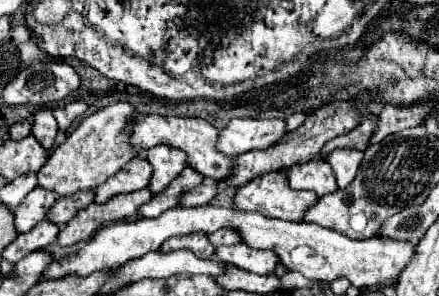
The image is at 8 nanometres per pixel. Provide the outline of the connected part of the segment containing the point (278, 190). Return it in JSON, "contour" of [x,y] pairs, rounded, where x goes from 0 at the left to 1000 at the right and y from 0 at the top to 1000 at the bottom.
{"contour":[[[631,574],[549,628],[531,682],[544,709],[576,709],[608,736],[686,750],[690,716],[722,682],[722,662],[695,642],[663,642],[649,574]]]}

